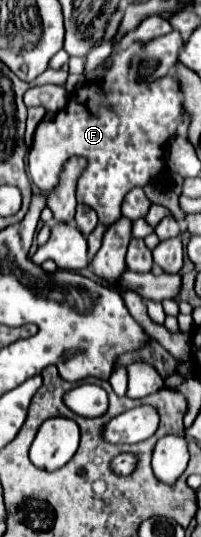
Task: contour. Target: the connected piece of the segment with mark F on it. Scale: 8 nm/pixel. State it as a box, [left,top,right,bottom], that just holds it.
[28,43,184,225]

